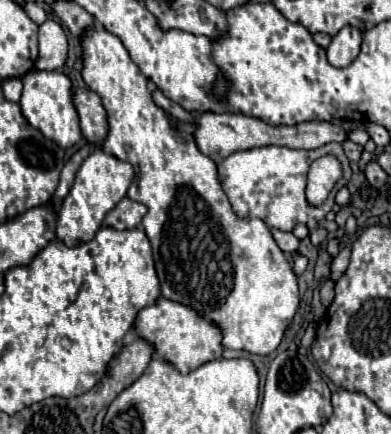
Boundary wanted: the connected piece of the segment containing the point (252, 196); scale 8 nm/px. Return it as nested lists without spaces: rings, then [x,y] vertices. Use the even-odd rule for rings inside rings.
[[[331,142],[315,150],[292,150],[282,146],[260,146],[250,148],[242,152],[234,152],[224,162],[218,164],[218,180],[222,182],[222,188],[236,212],[238,218],[260,218],[270,228],[278,228],[284,232],[292,232],[296,224],[306,224],[310,230],[316,230],[318,224],[324,220],[324,216],[332,210],[336,192],[348,184],[350,180],[350,162],[344,156],[344,150],[340,143]],[[334,154],[344,168],[342,178],[336,182],[334,190],[330,192],[328,200],[320,208],[310,208],[306,202],[306,174],[310,164],[324,156]]]

